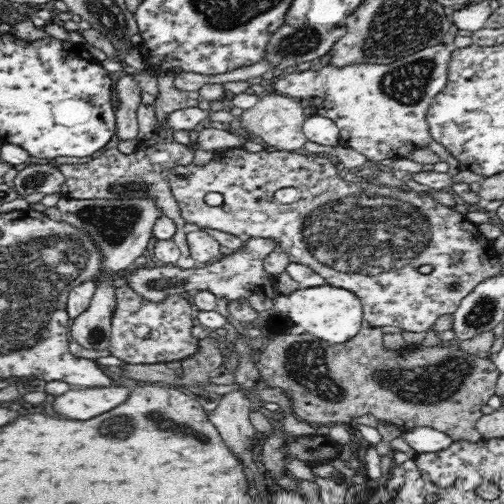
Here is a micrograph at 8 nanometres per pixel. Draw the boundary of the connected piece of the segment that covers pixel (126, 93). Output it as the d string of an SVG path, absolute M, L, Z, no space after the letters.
M124 75L116 82L115 133L120 140L136 138L138 134L138 108L142 104L144 88L132 75Z

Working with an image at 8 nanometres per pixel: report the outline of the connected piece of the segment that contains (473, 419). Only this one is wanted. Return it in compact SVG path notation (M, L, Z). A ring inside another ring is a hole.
M364 325L361 327L360 332L352 338L342 344L330 344L324 340L318 340L311 334L304 333L301 335L290 335L286 331L283 331L278 336L272 336L270 342L266 344L266 348L258 353L258 364L263 375L264 385L281 388L283 392L291 400L292 412L302 419L304 422L310 423L314 426L321 424L344 424L351 428L351 425L356 421L359 416L372 413L378 421L386 421L390 424L395 424L401 431L410 430L410 428L418 428L418 426L430 426L435 430L440 430L451 436L454 441L467 440L470 442L476 442L482 438L475 428L478 419L483 415L480 408L488 402L491 396L496 394L496 383L500 376L498 369L494 366L491 359L487 358L487 355L478 354L466 354L463 350L458 350L457 346L442 347L439 345L431 346L427 349L417 350L409 348L407 350L386 350L383 348L381 341L381 330L376 326Z

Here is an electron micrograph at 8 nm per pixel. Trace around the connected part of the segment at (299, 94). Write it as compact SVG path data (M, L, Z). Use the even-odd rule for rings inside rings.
M444 45L430 46L386 65L350 63L344 66L327 65L318 71L293 72L279 81L272 82L278 92L290 98L299 98L305 105L316 108L315 114L329 118L341 134L342 145L364 154L368 161L386 158L405 158L413 150L431 141L426 113L434 96L446 84L446 67L450 51Z

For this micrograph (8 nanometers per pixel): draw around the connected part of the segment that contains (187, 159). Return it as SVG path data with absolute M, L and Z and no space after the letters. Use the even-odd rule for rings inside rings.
M172 71L160 72L157 77L157 84L159 87L159 94L155 98L154 114L156 117L155 133L148 141L141 142L137 145L134 151L130 154L122 153L118 147L112 147L104 150L98 157L92 159L88 164L80 164L78 166L64 165L60 166L60 173L65 178L65 181L61 184L61 192L68 199L78 200L116 200L116 199L130 199L137 198L138 200L151 200L154 202L154 206L163 212L176 226L175 233L171 236L171 239L178 245L180 249L180 258L176 261L179 269L187 270L196 267L194 260L192 260L187 240L185 239L186 233L188 233L189 227L184 222L182 215L180 214L179 206L176 204L174 197L171 197L171 190L169 187L169 177L173 174L173 171L178 166L189 166L192 164L194 158L194 149L190 145L180 144L174 141L172 133L175 131L170 123L168 123L168 116L176 110L183 108L196 107L198 104L198 91L186 91L182 89L176 89L174 87L174 80L176 74Z

